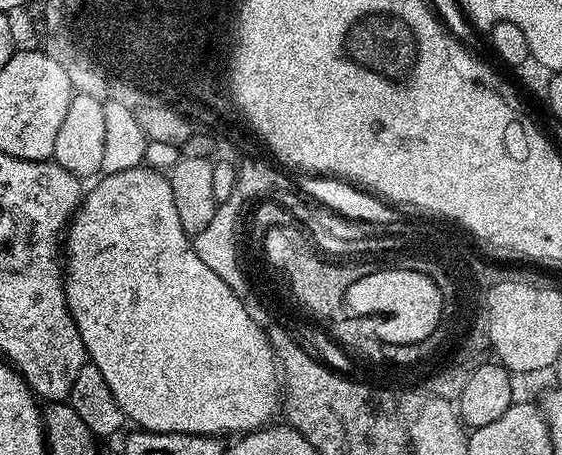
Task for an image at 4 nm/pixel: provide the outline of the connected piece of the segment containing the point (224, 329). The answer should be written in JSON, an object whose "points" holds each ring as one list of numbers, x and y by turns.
{"points":[[142,167,104,174,96,182,98,185,90,193,88,190,84,194,63,237,65,302,75,319,75,327,83,339,88,360,95,367,99,367,103,379,107,379,107,387,111,387,111,395,115,395,126,418,132,424,133,421,137,424,134,426,150,433,207,433,210,435,252,433,255,429,268,426,274,420,273,412,276,409,278,412,279,409,279,370,273,345,269,342,269,333,257,324,255,319,251,319,240,297,227,287,222,279,219,279,219,276,203,263,202,259,199,259,190,234,185,233,179,223,168,176,164,172,156,173,149,168]]}

